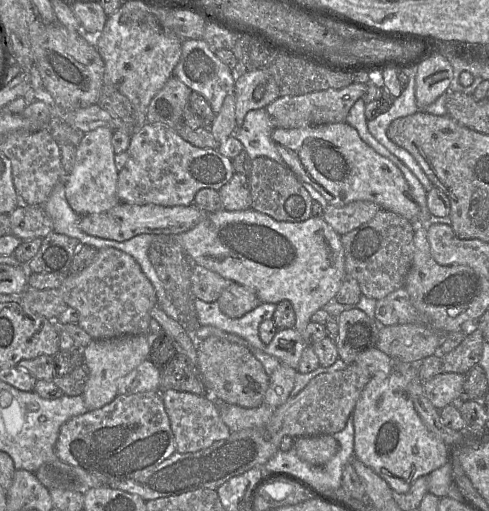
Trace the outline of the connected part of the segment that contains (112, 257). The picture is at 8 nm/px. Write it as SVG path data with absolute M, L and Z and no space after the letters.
M115 248L99 249L94 261L79 273L68 273L59 289L66 304L77 310L78 325L93 340L149 334L150 312L157 305L156 292L131 255Z

